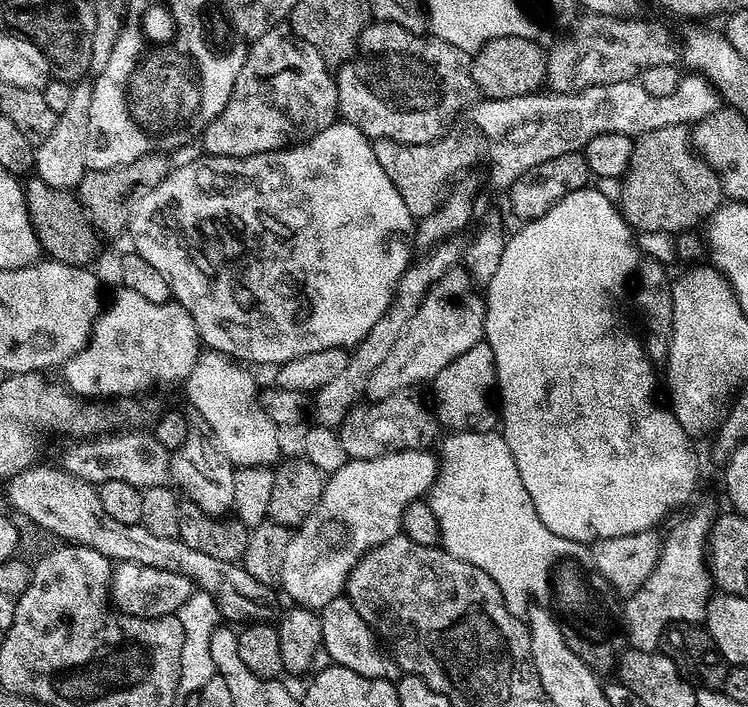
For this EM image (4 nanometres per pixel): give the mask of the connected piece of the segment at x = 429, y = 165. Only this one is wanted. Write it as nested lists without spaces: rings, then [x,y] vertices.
[[[699,74],[681,75],[678,90],[663,98],[646,94],[636,80],[590,86],[581,92],[537,90],[518,98],[477,99],[432,144],[377,140],[372,149],[382,170],[386,170],[386,178],[402,194],[406,210],[410,210],[413,218],[423,218],[440,207],[447,184],[475,164],[485,164],[489,182],[507,190],[530,166],[550,162],[558,154],[580,152],[598,134],[626,134],[635,138],[650,130],[662,130],[662,126],[694,125],[721,106],[720,93]]]

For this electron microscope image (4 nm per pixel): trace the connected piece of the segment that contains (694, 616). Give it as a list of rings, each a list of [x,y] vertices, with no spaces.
[[[696,508],[681,524],[663,537],[660,561],[654,566],[650,578],[624,604],[624,628],[628,631],[628,644],[643,652],[655,653],[660,648],[660,637],[673,622],[694,624],[705,619],[708,602],[714,592],[712,574],[706,559],[708,535],[712,533],[714,512]]]

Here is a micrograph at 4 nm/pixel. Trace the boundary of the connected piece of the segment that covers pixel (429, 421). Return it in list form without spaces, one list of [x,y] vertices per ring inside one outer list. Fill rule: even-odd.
[[[419,387],[407,388],[398,394],[390,394],[390,398],[361,402],[352,408],[338,429],[342,450],[346,450],[348,459],[369,460],[391,452],[431,449],[438,440],[436,413],[425,393],[423,396],[420,391]]]

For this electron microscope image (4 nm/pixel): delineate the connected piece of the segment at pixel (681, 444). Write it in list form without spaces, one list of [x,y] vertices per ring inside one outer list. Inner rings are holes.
[[[589,186],[582,190],[574,190],[574,194],[566,194],[566,198],[562,198],[562,202],[558,202],[554,206],[550,206],[550,210],[546,210],[546,214],[537,220],[530,220],[519,225],[520,229],[516,233],[509,235],[504,242],[502,250],[502,262],[498,265],[498,270],[494,274],[494,278],[490,278],[490,282],[486,286],[486,295],[484,296],[484,340],[490,346],[490,350],[494,350],[494,362],[496,363],[496,388],[498,389],[498,420],[502,425],[502,435],[506,446],[510,446],[510,454],[514,454],[514,463],[518,466],[518,474],[522,478],[522,486],[526,486],[526,494],[530,494],[530,498],[534,502],[534,510],[538,514],[538,518],[542,518],[542,522],[546,522],[549,530],[554,530],[554,534],[558,534],[567,540],[576,540],[579,544],[585,546],[591,545],[602,538],[622,538],[626,534],[638,534],[646,532],[657,527],[659,520],[664,520],[671,514],[675,508],[680,508],[692,496],[692,491],[696,488],[696,479],[699,478],[700,472],[696,469],[696,452],[692,449],[694,444],[693,437],[686,434],[686,430],[682,430],[682,426],[678,422],[678,418],[673,414],[671,407],[662,405],[656,401],[656,372],[654,369],[654,361],[648,357],[648,351],[644,348],[641,337],[627,336],[623,332],[624,324],[620,321],[620,299],[624,296],[624,287],[629,287],[630,281],[635,277],[641,263],[642,255],[636,249],[637,237],[634,235],[633,229],[628,227],[628,223],[624,221],[624,215],[620,213],[619,207],[604,192],[599,192],[595,186]]]

